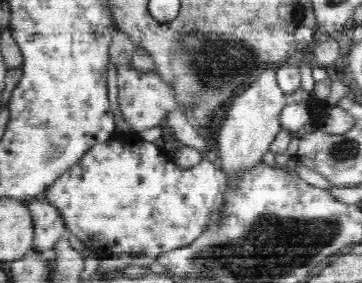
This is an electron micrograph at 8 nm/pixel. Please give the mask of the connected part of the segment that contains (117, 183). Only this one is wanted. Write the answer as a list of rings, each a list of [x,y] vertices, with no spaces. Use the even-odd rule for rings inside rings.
[[[114,130],[108,141],[90,147],[78,164],[52,181],[39,197],[57,210],[66,236],[77,238],[98,258],[112,258],[118,254],[156,257],[194,242],[212,225],[224,180],[225,175],[206,158],[197,166],[182,168],[166,150],[154,142],[146,142],[138,133]]]

